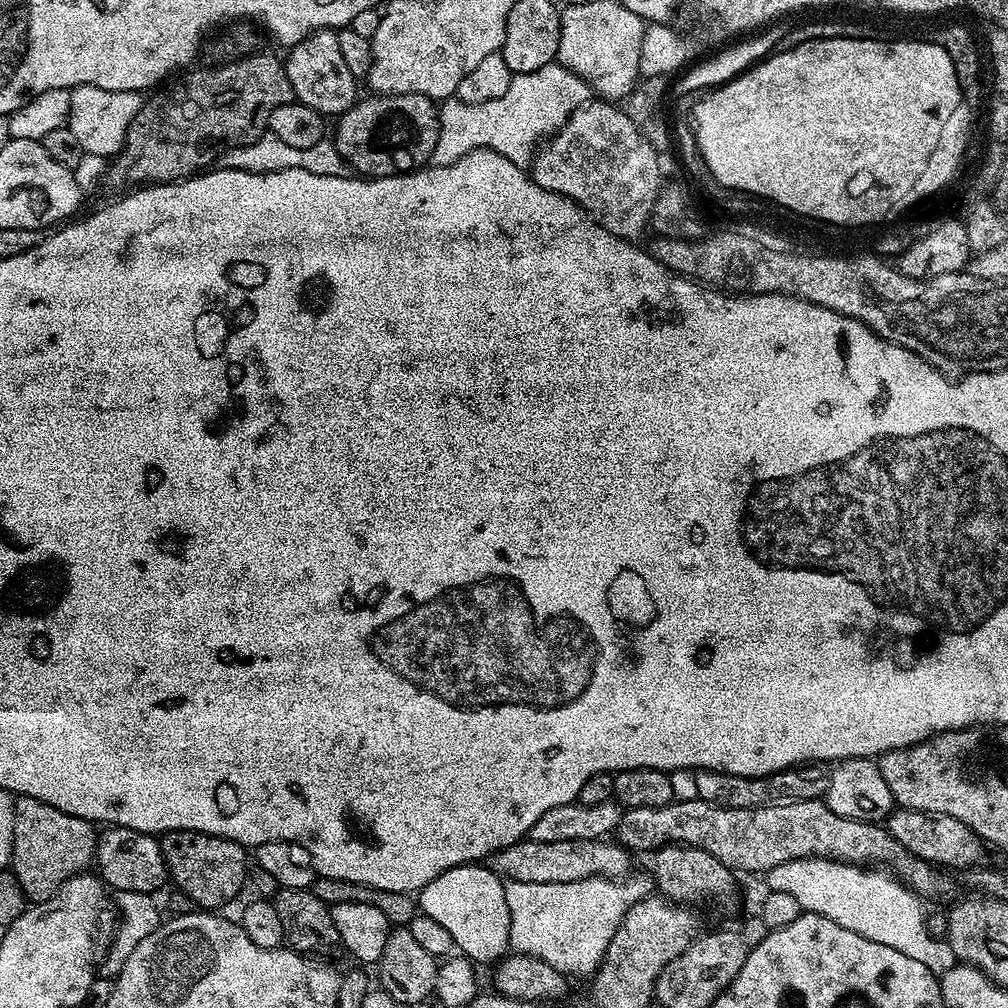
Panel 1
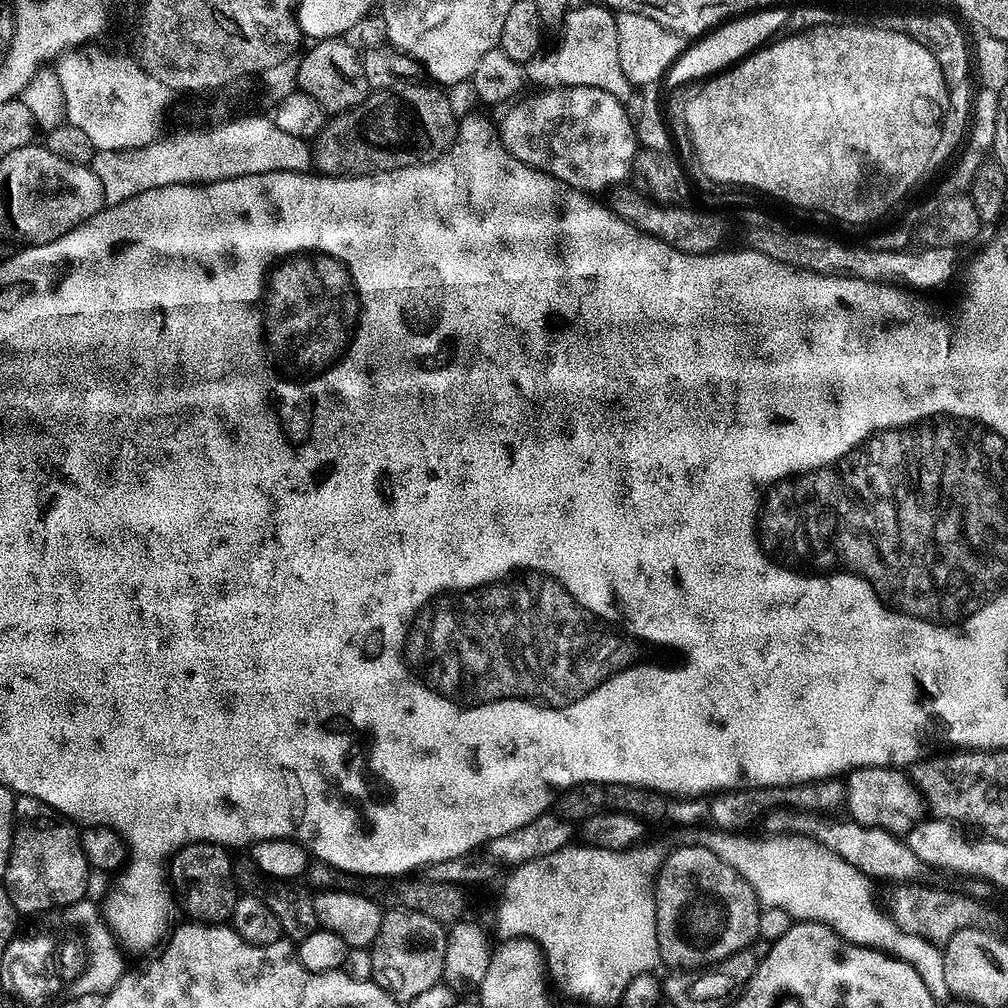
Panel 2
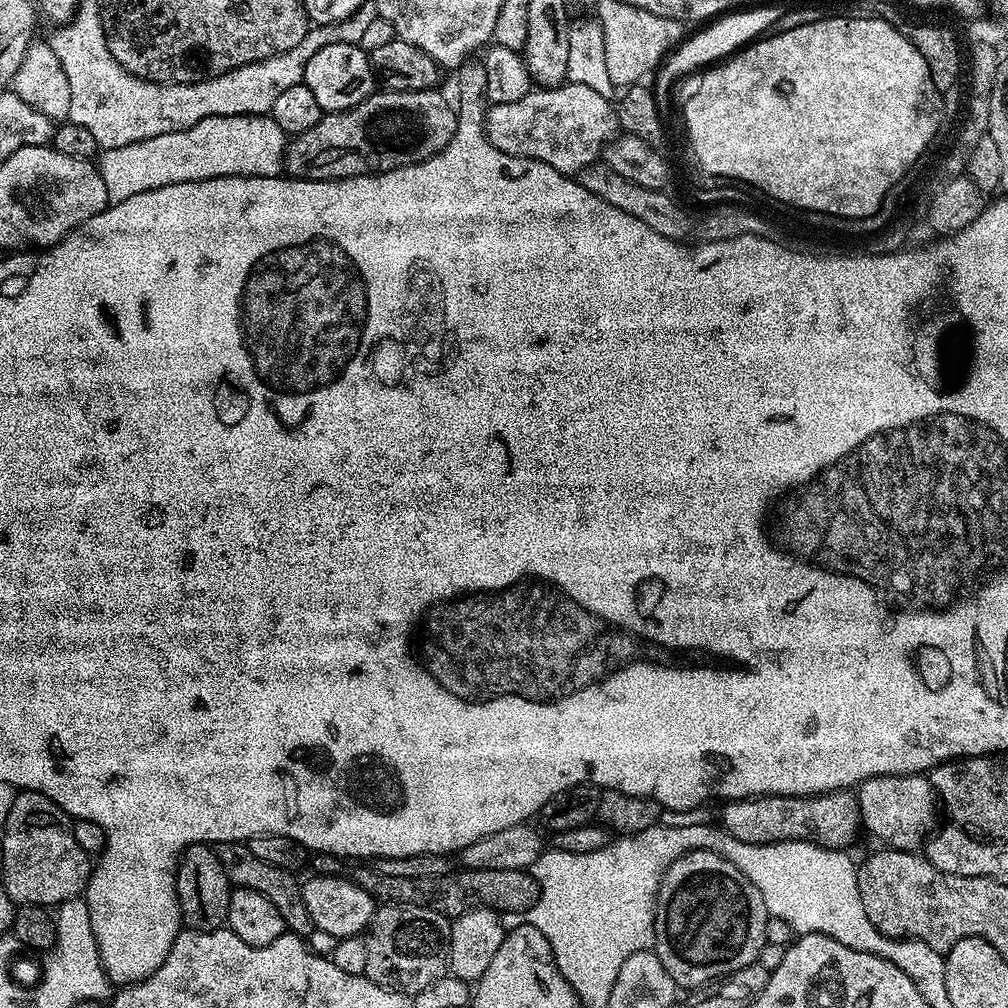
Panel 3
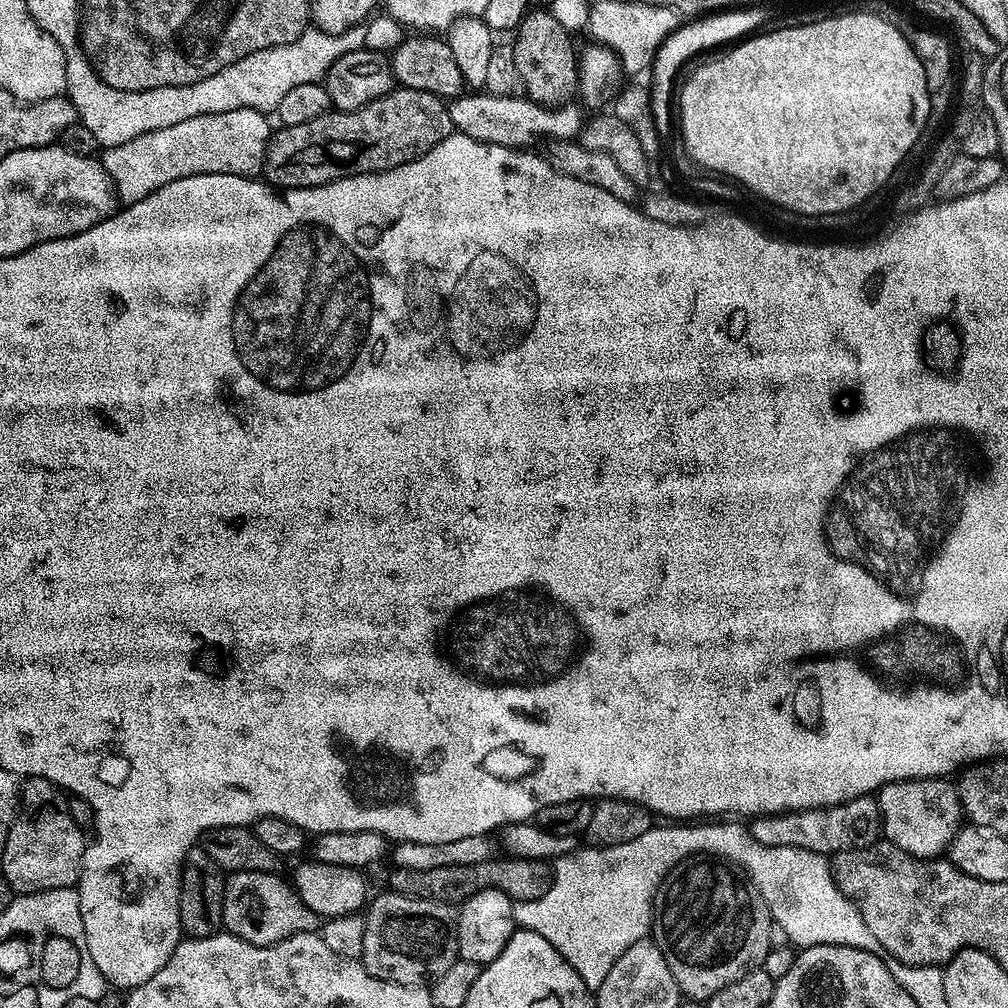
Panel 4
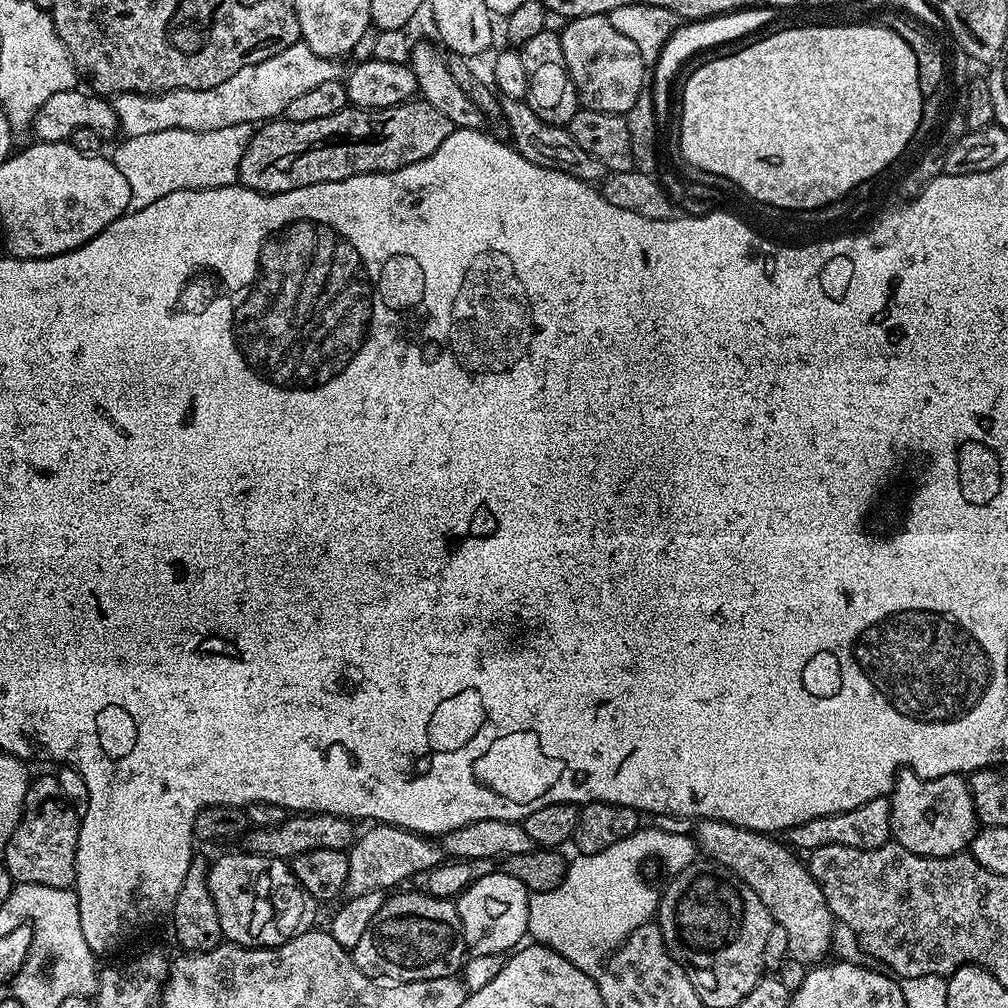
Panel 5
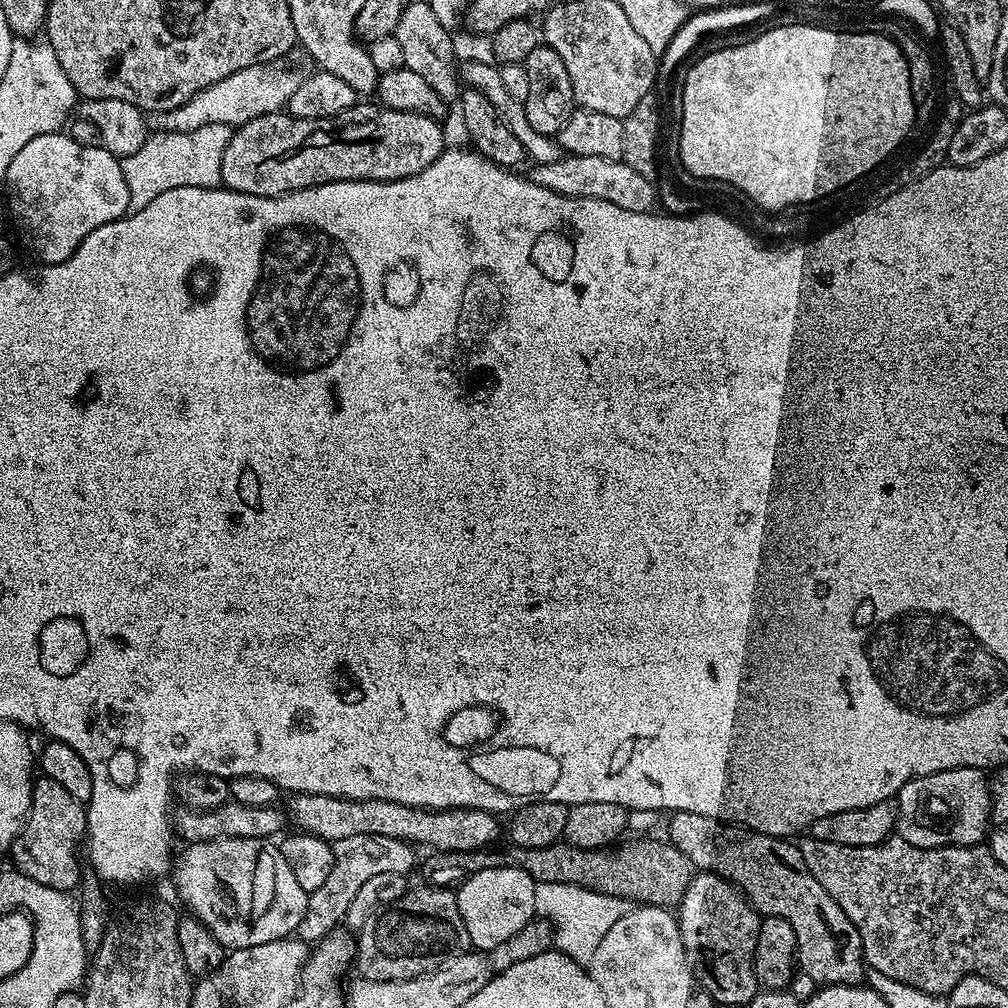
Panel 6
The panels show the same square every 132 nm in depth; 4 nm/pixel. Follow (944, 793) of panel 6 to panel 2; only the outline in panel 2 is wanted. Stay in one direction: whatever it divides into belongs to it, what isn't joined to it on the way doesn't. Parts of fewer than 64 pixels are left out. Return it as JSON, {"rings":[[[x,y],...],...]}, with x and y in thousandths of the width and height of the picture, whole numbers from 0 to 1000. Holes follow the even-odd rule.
{"rings":[[[847,762],[839,770],[839,803],[855,819],[899,827],[919,810],[919,799],[900,765],[883,762]]]}

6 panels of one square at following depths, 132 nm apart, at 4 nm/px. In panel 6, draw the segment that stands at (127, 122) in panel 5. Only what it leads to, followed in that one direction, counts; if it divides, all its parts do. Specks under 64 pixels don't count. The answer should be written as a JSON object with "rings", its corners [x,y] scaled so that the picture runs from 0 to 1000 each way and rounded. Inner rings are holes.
{"rings":[[[247,65],[228,73],[228,77],[220,77],[220,81],[212,81],[204,85],[204,89],[196,89],[188,101],[181,101],[173,109],[152,111],[149,123],[157,131],[188,131],[196,129],[196,125],[209,123],[228,123],[237,125],[257,115],[279,110],[285,104],[288,93],[296,89],[300,71],[290,67],[287,71],[269,71],[266,65]]]}

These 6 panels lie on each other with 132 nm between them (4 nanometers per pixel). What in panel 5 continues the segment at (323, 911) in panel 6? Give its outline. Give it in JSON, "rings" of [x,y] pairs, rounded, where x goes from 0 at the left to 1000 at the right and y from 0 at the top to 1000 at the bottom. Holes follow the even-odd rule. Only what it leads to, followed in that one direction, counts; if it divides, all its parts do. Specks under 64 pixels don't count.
{"rings":[[[373,817],[366,821],[369,821],[366,825],[356,826],[353,836],[344,844],[347,867],[340,884],[342,890],[392,882],[397,879],[392,877],[397,877],[416,865],[424,867],[438,856],[438,838],[428,832],[405,825],[402,821],[392,821],[390,817]]]}

